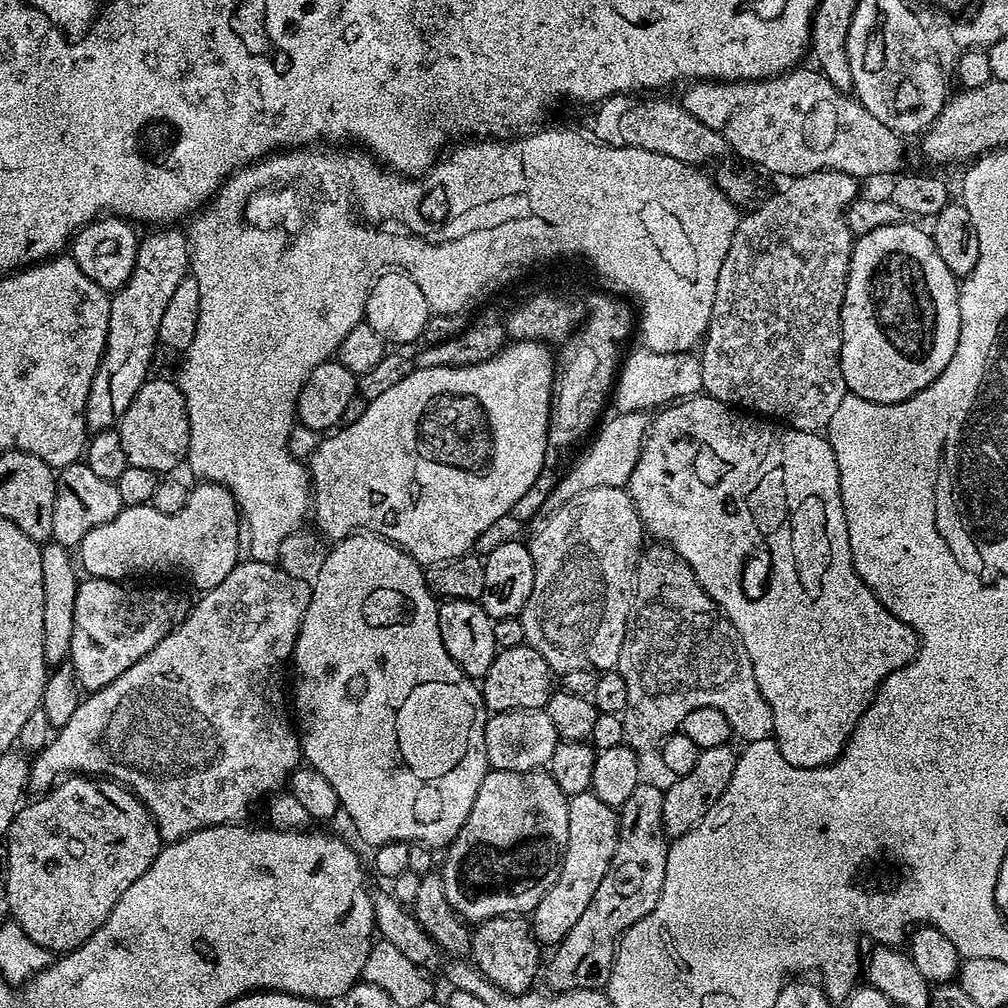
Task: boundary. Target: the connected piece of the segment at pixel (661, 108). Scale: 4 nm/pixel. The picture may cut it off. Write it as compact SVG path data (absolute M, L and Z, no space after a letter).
M628 94L609 96L595 109L595 139L612 148L641 148L654 154L666 154L693 166L705 166L719 156L729 155L728 143L710 126L702 126L694 114L686 111L683 103L663 100L660 94L644 94L633 98Z

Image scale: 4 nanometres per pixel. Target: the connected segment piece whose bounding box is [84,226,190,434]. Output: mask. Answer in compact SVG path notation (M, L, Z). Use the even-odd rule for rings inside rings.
M164 226L149 231L152 233L139 241L133 272L124 287L111 297L108 345L104 347L104 357L100 360L84 411L93 433L115 429L140 387L149 379L152 355L158 349L162 316L174 290L190 276L190 240L178 229Z

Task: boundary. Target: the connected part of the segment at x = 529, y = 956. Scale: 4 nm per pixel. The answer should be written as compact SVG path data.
M496 916L493 920L485 920L475 925L467 959L485 980L499 992L508 996L521 996L523 992L533 991L536 975L541 975L541 945L537 944L529 921L514 916Z

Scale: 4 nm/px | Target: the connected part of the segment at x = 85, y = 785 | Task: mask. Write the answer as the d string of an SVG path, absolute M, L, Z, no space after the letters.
M76 774L53 787L46 795L33 800L36 800L33 804L25 803L21 807L12 819L11 826L8 827L6 837L8 869L3 873L6 878L8 910L14 923L39 948L47 948L49 953L52 954L73 952L74 949L85 944L96 933L98 926L102 926L102 922L106 922L106 918L110 918L110 910L114 910L118 898L122 898L122 894L126 894L126 890L130 890L130 886L134 886L134 882L138 882L138 878L142 878L142 874L146 874L146 870L152 865L162 847L160 831L157 830L155 822L152 821L151 812L141 804L140 799L133 792L128 791L121 784L103 778L87 778L82 774Z

